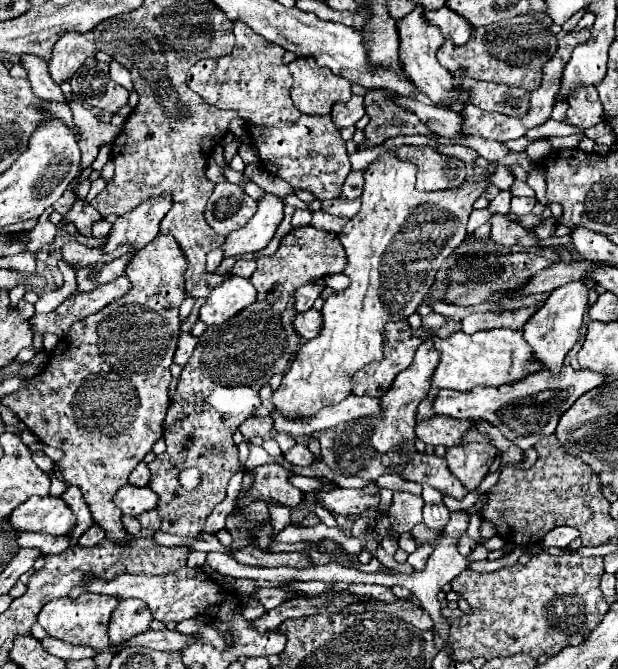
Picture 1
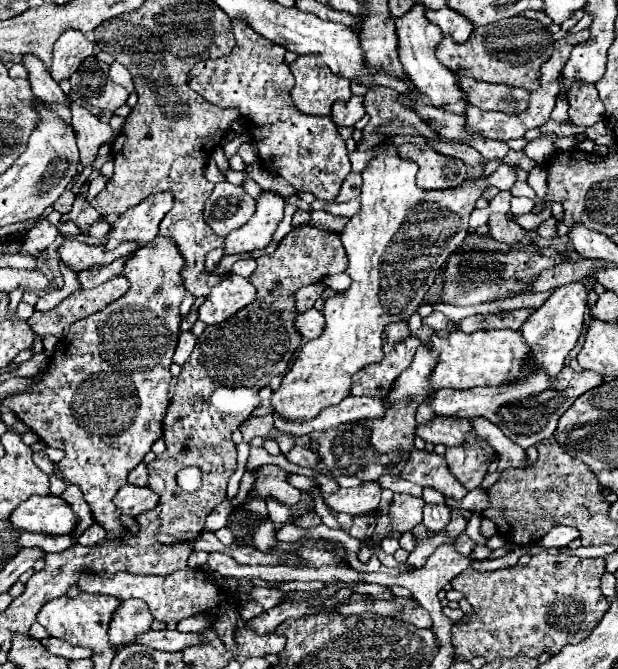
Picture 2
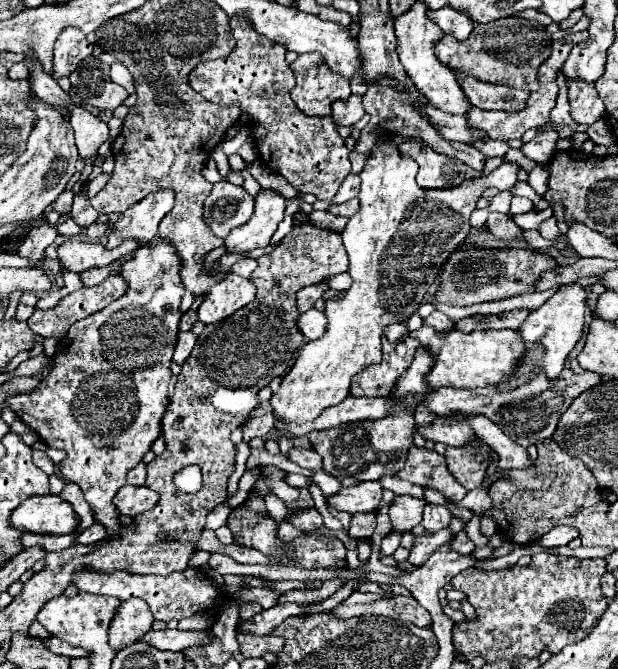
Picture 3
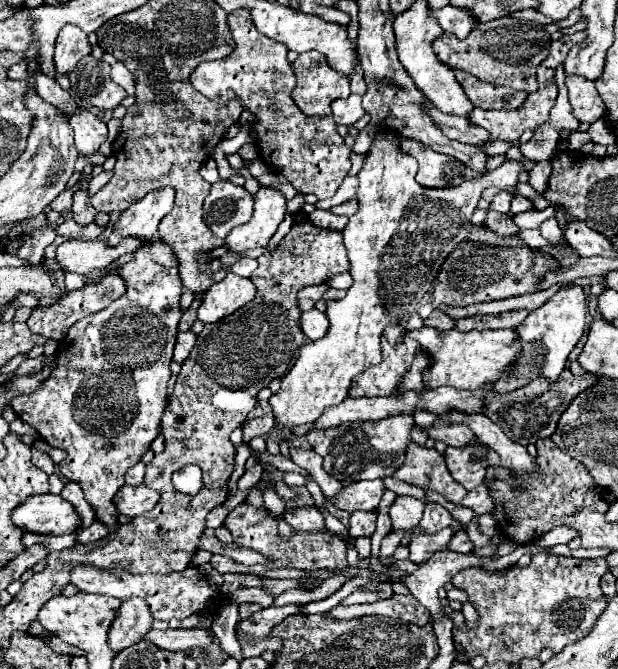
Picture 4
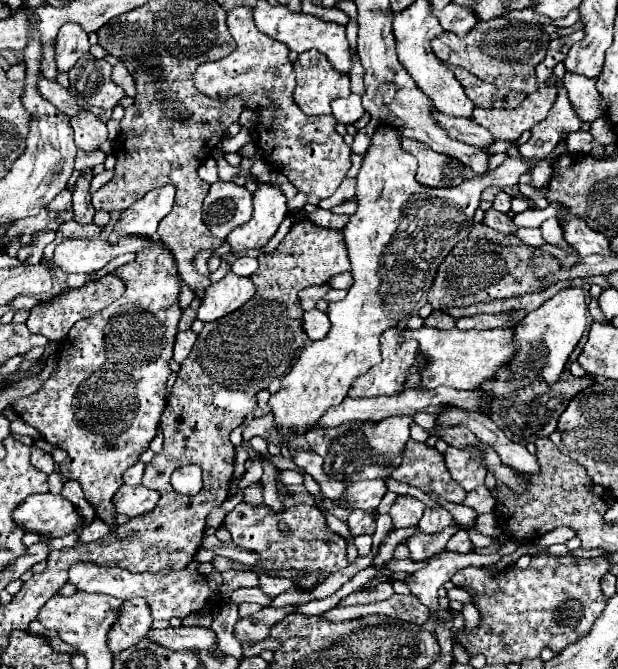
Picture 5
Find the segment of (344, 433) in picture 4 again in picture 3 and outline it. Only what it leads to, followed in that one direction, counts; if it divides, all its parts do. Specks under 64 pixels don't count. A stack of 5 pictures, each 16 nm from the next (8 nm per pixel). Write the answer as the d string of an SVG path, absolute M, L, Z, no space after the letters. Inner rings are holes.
M414 410L396 412L384 420L364 420L340 424L332 430L314 430L308 434L312 448L324 458L324 470L334 478L352 476L356 480L378 480L382 476L392 476L404 466L406 452L412 444L414 430Z

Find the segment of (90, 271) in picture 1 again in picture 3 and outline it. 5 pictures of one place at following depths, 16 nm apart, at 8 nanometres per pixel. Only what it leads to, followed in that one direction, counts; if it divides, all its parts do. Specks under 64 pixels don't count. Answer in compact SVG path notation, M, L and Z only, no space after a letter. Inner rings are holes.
M114 262L112 266L106 266L102 270L92 270L92 272L82 274L82 282L84 282L84 286L94 286L94 284L100 284L106 276L112 276L112 274L118 274L118 272L120 272L120 264Z

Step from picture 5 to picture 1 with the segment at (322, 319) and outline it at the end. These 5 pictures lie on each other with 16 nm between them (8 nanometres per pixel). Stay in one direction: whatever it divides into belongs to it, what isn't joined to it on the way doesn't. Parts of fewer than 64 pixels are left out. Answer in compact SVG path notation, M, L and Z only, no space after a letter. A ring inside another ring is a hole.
M310 308L304 314L298 314L294 320L294 330L298 330L304 340L316 338L316 334L320 334L322 330L322 314L314 308Z

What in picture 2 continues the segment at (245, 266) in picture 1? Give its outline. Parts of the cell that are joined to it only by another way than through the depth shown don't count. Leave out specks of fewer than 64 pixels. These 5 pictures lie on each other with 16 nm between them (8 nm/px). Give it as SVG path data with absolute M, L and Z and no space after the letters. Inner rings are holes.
M242 258L232 266L232 272L244 278L250 278L250 274L256 270L256 260L254 258Z

